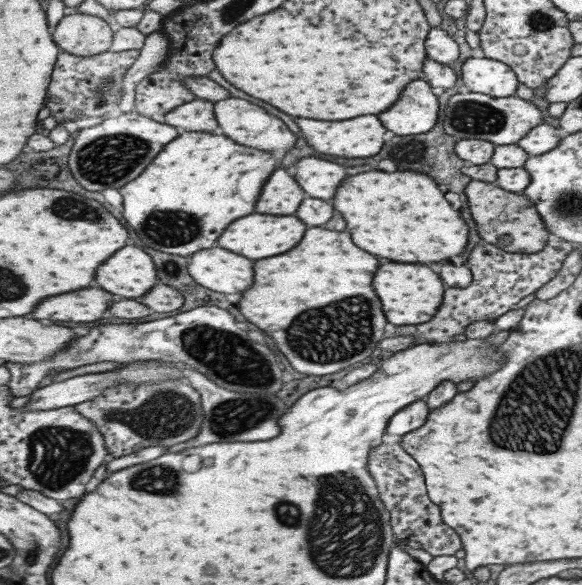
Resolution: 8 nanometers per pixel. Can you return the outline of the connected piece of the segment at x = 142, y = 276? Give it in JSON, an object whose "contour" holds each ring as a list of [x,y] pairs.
{"contour":[[[125,246],[97,274],[97,282],[127,299],[144,297],[159,282],[153,258],[139,246]]]}

